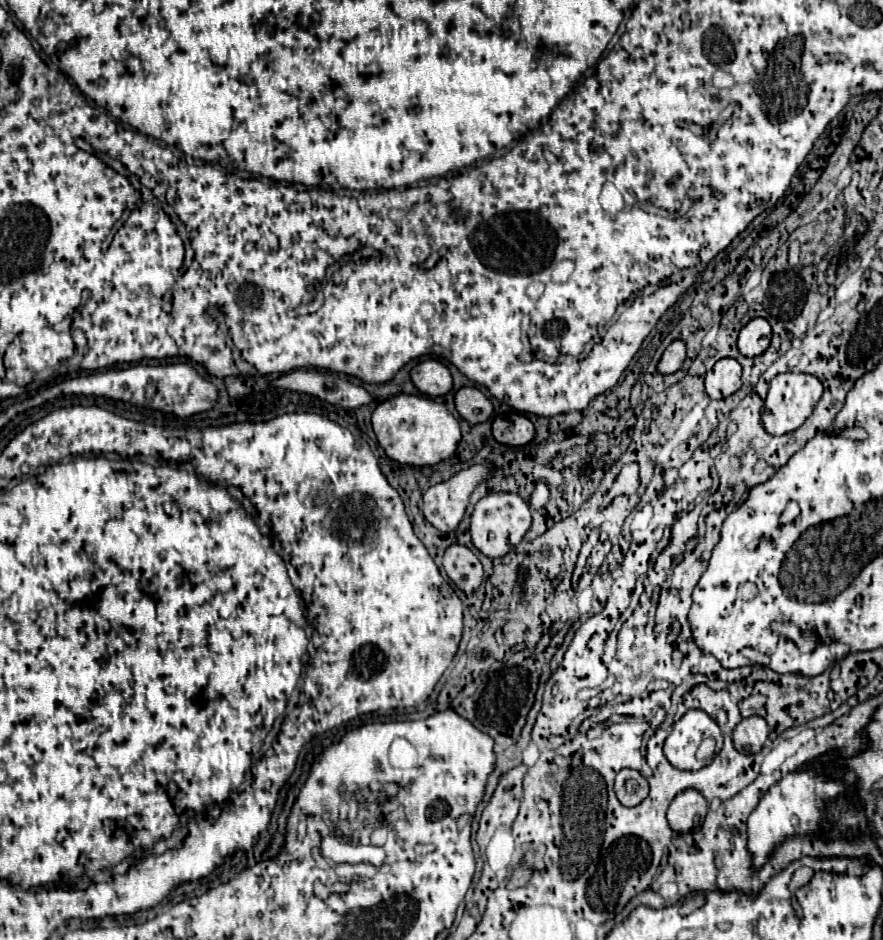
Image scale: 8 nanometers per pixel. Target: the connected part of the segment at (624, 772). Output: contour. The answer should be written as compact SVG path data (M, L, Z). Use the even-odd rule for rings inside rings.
M622 769L615 778L615 794L626 807L640 804L649 793L649 785L638 770Z

